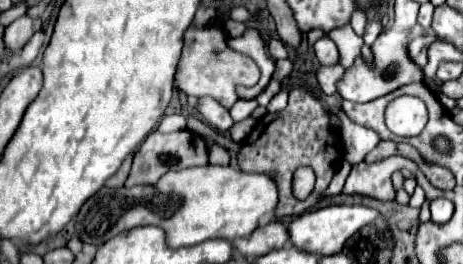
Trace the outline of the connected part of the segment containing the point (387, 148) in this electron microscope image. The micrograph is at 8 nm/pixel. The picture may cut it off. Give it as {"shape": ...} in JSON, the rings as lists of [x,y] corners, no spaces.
{"shape":[[[385,140],[385,142],[381,142],[373,152],[369,152],[369,154],[365,156],[365,162],[377,162],[377,160],[383,160],[383,158],[393,156],[393,154],[399,154],[399,152],[401,152],[401,150],[399,150],[399,144],[397,144],[397,142]]]}

